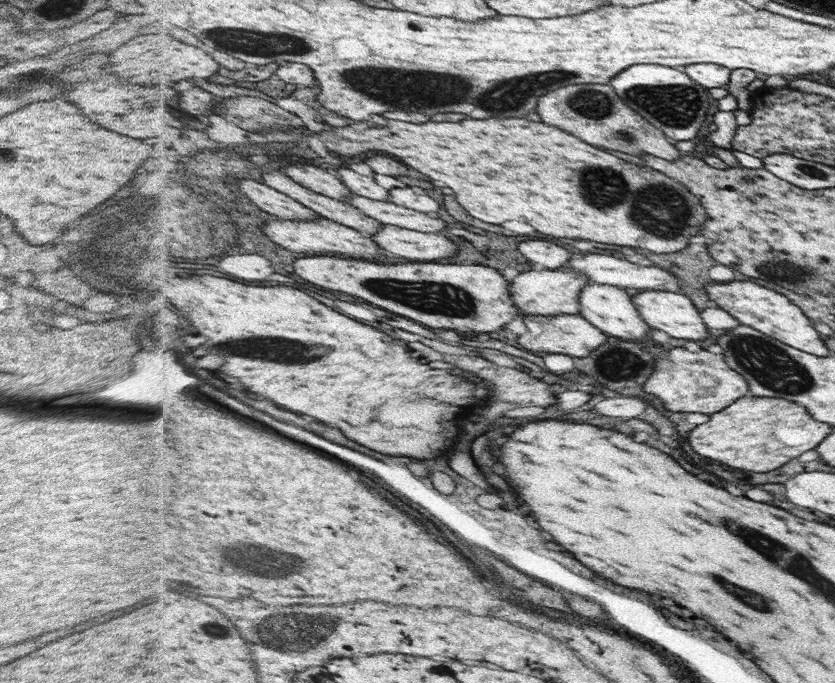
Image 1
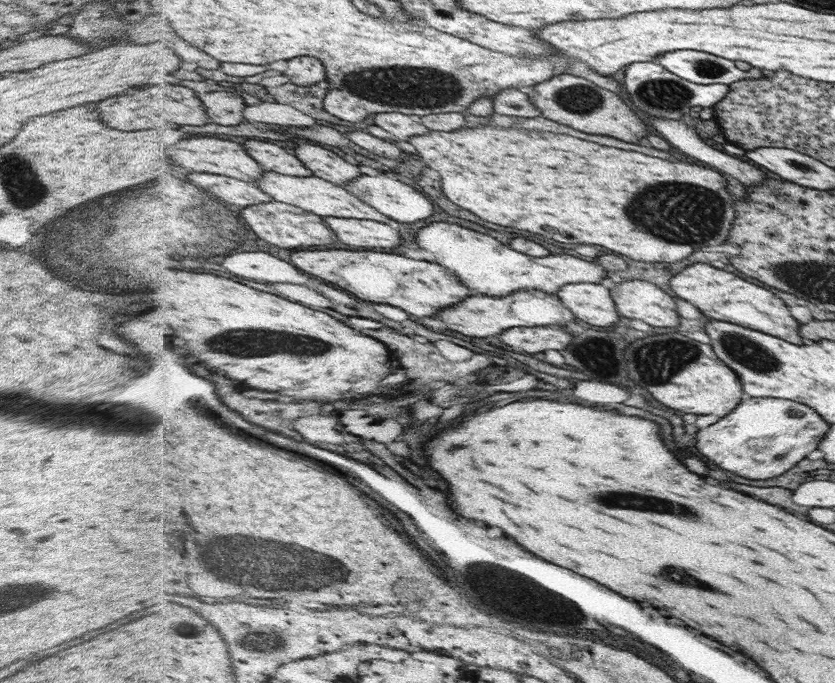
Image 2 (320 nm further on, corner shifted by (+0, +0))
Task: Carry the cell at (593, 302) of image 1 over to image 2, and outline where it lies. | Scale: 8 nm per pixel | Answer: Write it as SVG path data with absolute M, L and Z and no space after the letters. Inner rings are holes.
M567 284L556 295L562 298L566 308L574 312L576 320L584 320L594 326L612 326L618 322L618 312L610 298L610 292L600 284Z

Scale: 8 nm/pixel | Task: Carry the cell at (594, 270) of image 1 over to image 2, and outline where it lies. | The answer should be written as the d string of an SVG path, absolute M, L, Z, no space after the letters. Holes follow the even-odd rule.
M434 222L430 226L424 226L416 242L420 248L434 254L435 263L448 268L456 276L460 277L461 283L466 284L470 290L476 290L478 295L508 296L510 292L518 292L525 288L534 288L555 294L567 284L574 282L600 282L606 272L602 268L574 258L574 256L546 256L546 258L532 258L526 253L520 254L513 248L504 246L492 236L474 232L470 228L462 228L448 222Z

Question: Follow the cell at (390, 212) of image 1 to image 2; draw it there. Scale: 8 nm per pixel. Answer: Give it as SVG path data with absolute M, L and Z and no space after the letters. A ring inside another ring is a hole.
M266 171L257 185L270 193L276 201L292 204L324 217L338 218L362 218L362 220L378 220L378 222L392 222L392 218L378 212L374 206L366 204L365 200L358 198L345 186L330 182L319 176L297 177L280 174L274 171Z

